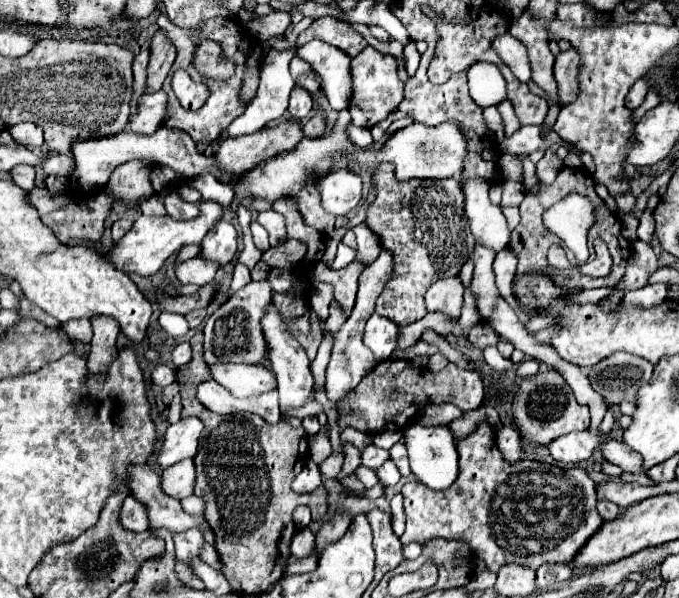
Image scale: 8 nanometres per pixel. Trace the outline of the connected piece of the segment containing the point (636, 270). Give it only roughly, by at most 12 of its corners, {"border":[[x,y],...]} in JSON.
{"border":[[634,241],[622,281],[598,305],[612,311],[626,291],[648,285],[658,257],[644,241]]}

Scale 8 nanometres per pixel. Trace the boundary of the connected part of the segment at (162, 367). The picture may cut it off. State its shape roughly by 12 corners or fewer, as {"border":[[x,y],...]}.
{"border":[[158,364],[151,381],[162,388],[176,380],[175,371]]}

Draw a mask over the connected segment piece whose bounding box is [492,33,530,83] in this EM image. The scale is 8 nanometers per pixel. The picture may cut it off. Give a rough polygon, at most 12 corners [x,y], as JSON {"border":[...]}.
{"border":[[510,33],[496,35],[492,49],[516,79],[530,79],[524,45]]}

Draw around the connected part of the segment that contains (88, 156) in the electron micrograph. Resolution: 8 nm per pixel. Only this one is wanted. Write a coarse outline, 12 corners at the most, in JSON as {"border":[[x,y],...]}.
{"border":[[160,127],[72,145],[74,183],[100,189],[130,159],[184,177],[214,175],[216,155],[190,135]]}

